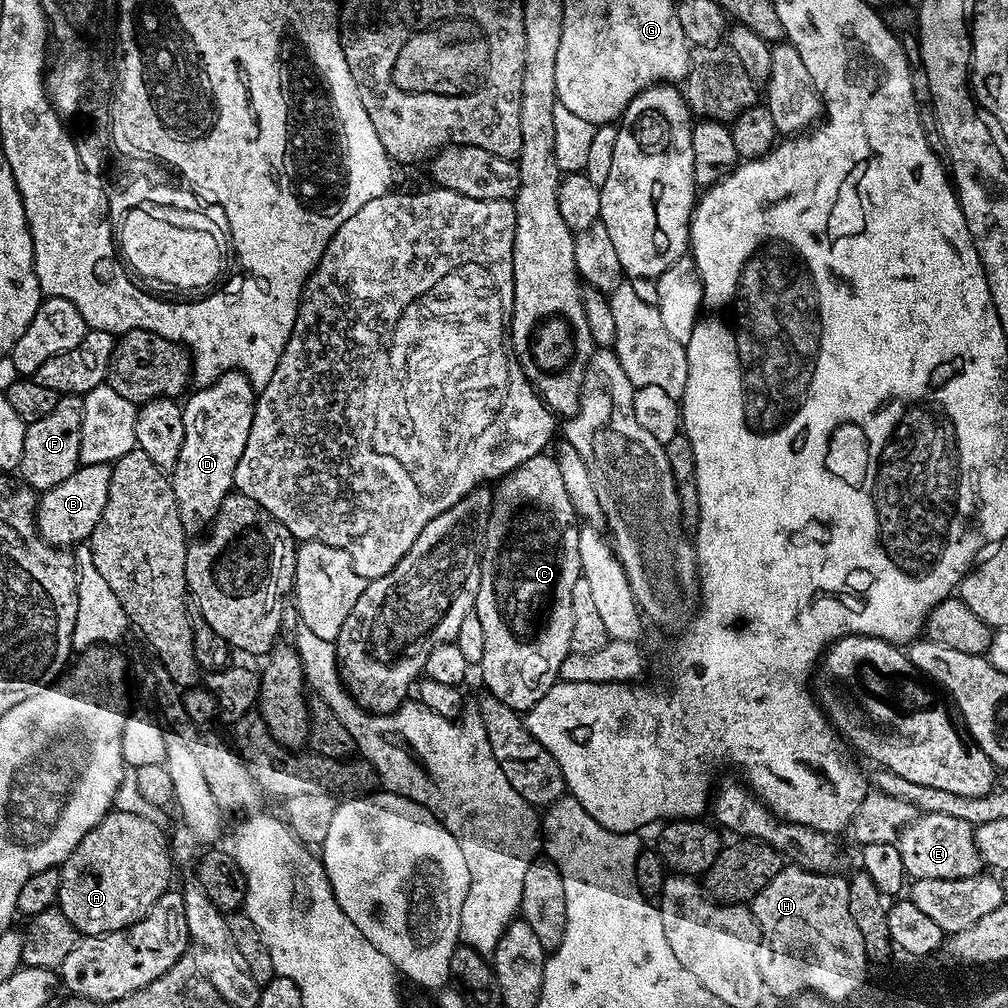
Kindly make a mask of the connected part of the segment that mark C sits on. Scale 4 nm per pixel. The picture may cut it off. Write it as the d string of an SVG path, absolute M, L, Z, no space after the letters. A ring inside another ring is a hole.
M541 454L522 462L495 485L492 513L480 558L480 585L475 612L482 622L485 647L478 672L484 679L487 695L506 702L524 714L536 705L560 680L562 662L572 651L570 634L574 630L574 582L582 579L578 558L581 527L576 524L572 496L564 481L560 464L549 454Z

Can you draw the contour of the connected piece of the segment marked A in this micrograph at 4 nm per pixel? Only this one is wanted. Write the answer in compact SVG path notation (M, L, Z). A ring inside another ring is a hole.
M113 810L102 818L102 822L98 822L98 826L91 828L90 834L84 835L82 842L78 842L76 849L68 853L68 857L62 861L59 869L58 907L62 910L62 914L66 914L66 918L70 918L70 922L76 927L77 933L81 937L101 936L107 932L122 930L126 926L138 922L150 910L150 906L154 906L154 902L158 902L158 898L162 898L162 894L169 891L171 884L168 883L172 880L172 856L168 853L168 840L164 837L163 830L150 817L139 816L136 812L119 812L119 810Z

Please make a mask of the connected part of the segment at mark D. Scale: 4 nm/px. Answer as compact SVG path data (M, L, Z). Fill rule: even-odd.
M235 370L222 373L213 384L197 387L195 391L182 404L182 450L176 467L170 472L182 526L188 534L203 533L218 514L228 493L233 491L234 470L238 458L242 458L242 450L246 450L246 438L250 438L258 395L246 374Z

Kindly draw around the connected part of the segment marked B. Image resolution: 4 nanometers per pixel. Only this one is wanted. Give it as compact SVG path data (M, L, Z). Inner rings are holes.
M81 464L66 482L58 482L58 486L43 492L36 502L36 530L40 539L65 550L83 545L91 537L94 526L98 526L102 510L106 510L111 473L111 464Z

